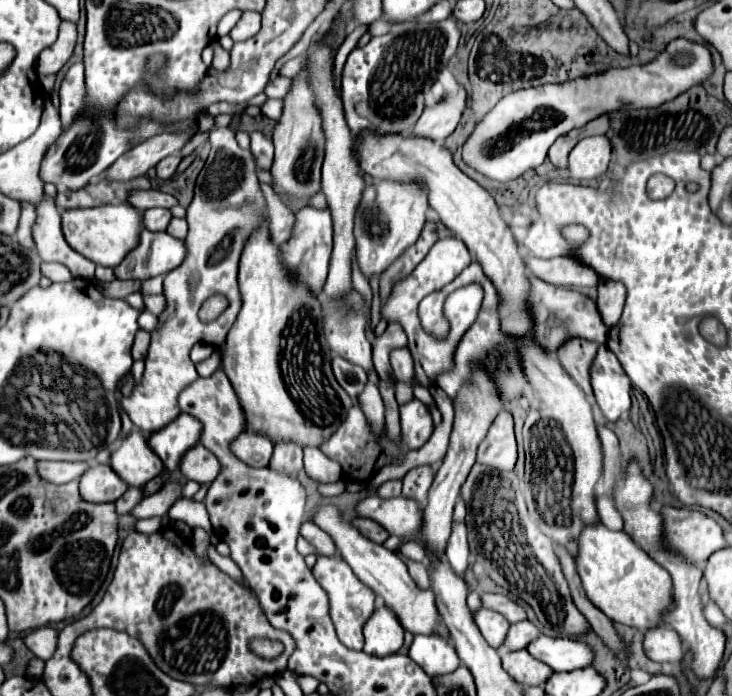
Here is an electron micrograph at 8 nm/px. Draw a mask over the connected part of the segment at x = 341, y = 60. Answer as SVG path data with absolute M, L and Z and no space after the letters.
M358 26L350 35L347 36L345 41L339 47L336 58L334 60L334 80L336 82L336 88L340 92L341 96L341 74L343 66L350 52L356 47L358 40L367 32L368 26Z

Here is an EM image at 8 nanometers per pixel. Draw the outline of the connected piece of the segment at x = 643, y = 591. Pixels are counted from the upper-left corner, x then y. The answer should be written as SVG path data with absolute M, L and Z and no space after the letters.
M602 522L586 524L576 542L578 542L578 550L574 562L590 602L618 624L634 626L638 630L648 630L652 626L658 626L660 610L668 610L668 606L672 606L672 590L670 590L672 580L668 578L668 572L662 566L656 566L656 562L652 562L648 554L644 554L644 550L640 550L640 546L636 546L622 530L618 532L608 530Z

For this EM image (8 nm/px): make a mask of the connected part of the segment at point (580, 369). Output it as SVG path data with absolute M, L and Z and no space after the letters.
M572 340L568 346L562 346L558 350L558 362L564 366L564 370L570 374L570 378L584 390L588 402L594 406L594 412L598 416L598 426L604 426L606 420L602 418L602 414L596 408L596 400L592 394L592 386L590 386L590 366L596 358L596 350L598 346L594 346L594 342L580 342L580 340Z

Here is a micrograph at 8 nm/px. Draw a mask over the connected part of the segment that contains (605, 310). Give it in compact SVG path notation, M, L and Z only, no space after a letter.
M608 282L608 284L598 284L598 312L602 316L602 322L606 324L606 328L612 328L618 324L620 314L626 299L625 286L616 286L616 282Z

